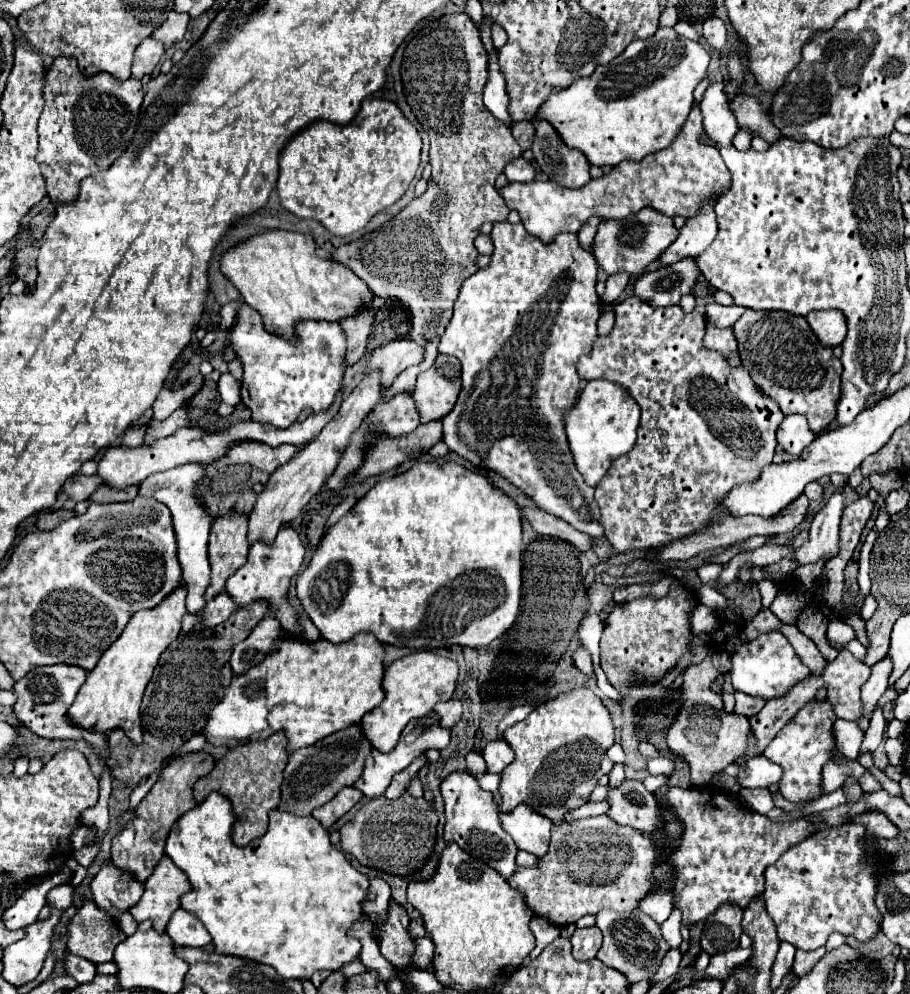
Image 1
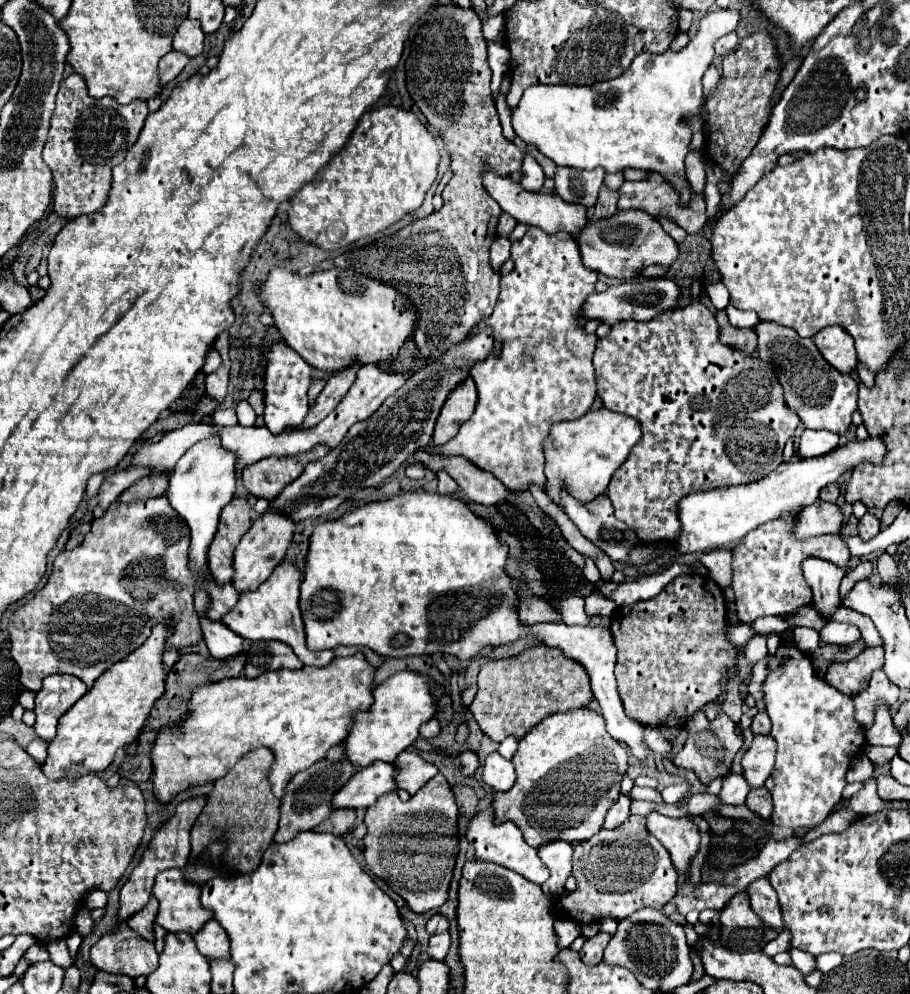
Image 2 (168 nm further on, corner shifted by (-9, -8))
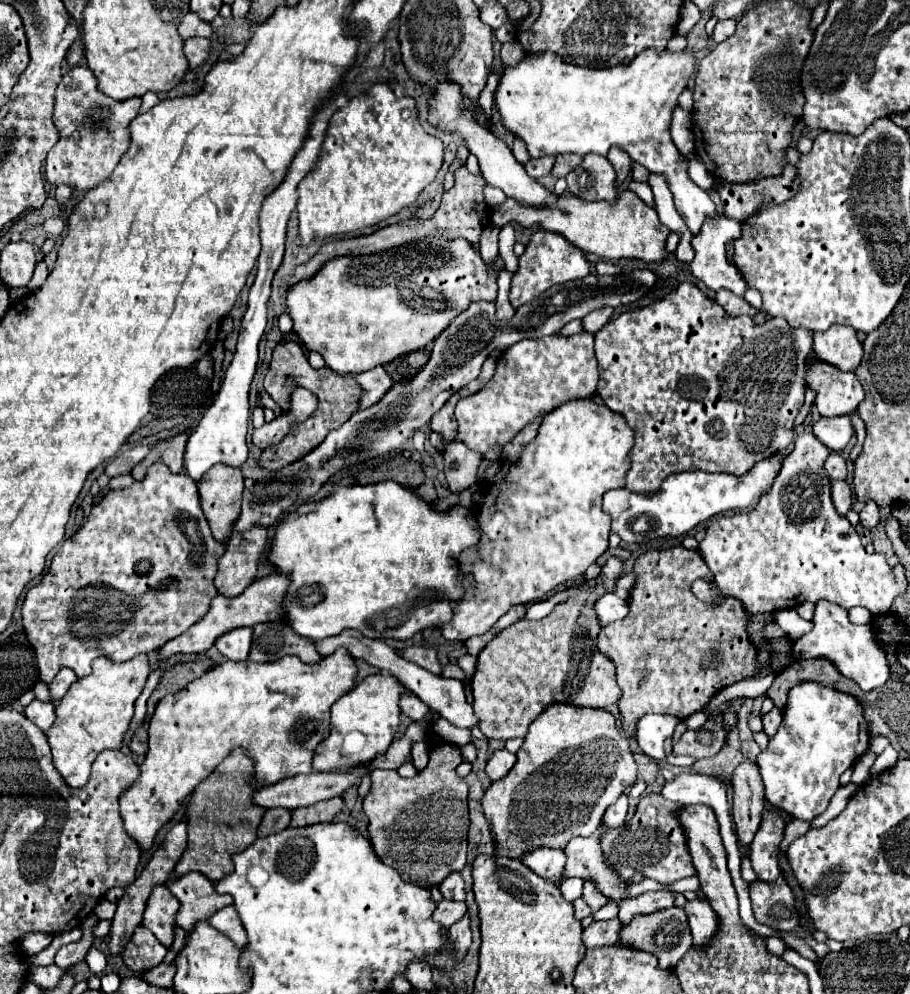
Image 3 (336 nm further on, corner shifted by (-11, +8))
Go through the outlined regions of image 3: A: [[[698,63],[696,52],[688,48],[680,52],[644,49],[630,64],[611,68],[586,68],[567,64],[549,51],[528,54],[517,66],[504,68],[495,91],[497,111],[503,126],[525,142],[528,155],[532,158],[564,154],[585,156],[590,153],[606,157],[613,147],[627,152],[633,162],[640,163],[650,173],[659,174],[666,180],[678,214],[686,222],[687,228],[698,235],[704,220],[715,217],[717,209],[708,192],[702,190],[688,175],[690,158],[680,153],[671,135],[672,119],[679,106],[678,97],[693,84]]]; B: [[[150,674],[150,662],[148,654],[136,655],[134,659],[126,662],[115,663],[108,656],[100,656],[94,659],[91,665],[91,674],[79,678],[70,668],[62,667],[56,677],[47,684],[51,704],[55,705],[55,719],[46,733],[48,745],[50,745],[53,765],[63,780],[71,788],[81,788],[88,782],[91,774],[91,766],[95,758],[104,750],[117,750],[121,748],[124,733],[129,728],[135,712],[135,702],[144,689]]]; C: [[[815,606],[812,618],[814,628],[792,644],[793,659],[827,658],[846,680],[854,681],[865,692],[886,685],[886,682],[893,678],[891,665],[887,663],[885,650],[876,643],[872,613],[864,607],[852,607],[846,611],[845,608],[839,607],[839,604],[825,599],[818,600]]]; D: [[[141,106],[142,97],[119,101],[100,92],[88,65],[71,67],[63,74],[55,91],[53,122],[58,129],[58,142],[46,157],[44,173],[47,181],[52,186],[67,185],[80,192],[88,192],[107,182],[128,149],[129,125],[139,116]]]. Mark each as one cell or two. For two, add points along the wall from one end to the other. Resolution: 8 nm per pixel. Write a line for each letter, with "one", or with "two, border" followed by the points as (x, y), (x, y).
A: one
B: two, border (79, 679), (67, 689), (56, 705)
C: two, border (847, 611), (847, 618), (852, 623), (871, 625)
D: one

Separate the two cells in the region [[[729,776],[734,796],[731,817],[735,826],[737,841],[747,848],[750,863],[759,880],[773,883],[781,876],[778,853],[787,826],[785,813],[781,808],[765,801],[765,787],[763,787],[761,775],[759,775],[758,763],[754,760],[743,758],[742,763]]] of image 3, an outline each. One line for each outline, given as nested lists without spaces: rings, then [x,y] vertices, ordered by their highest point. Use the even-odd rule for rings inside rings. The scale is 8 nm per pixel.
[[[743,758],[742,763],[729,776],[734,796],[731,817],[737,841],[748,848],[762,823],[765,787],[759,775],[758,763],[750,758]]]
[[[765,801],[762,823],[747,848],[752,868],[763,882],[773,883],[781,876],[778,853],[785,836],[786,821],[781,808]]]

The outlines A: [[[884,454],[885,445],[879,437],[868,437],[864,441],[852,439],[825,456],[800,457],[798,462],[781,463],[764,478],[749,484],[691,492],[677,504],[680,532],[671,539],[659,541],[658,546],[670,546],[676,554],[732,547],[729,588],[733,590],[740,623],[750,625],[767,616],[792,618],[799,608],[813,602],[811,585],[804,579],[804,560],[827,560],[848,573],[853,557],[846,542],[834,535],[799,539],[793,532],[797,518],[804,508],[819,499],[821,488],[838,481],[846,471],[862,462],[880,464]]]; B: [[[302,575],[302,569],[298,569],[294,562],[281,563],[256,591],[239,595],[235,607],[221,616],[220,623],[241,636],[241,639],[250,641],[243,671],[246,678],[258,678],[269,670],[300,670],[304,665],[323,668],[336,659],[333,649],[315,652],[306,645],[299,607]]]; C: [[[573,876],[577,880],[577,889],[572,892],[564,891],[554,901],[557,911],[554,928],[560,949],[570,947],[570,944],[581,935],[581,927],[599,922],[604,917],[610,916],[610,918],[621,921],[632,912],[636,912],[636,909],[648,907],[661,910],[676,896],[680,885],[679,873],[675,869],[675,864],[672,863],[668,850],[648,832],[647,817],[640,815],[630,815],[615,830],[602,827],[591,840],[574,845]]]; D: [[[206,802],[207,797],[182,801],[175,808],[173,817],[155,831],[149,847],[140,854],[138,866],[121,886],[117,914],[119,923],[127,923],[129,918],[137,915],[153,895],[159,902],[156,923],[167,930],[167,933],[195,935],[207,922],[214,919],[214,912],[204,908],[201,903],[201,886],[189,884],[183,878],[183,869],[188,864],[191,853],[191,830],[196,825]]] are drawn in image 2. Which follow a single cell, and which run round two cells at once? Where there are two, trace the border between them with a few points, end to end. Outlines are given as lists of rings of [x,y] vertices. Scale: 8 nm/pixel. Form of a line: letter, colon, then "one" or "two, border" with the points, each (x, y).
A: two, border (800, 511), (784, 511), (775, 519), (754, 527), (742, 539), (731, 546)
B: two, border (250, 642), (259, 639), (283, 641), (305, 664)
C: two, border (557, 917), (567, 916), (581, 926)
D: two, border (182, 869), (175, 867), (164, 869), (154, 879), (151, 889), (153, 894)

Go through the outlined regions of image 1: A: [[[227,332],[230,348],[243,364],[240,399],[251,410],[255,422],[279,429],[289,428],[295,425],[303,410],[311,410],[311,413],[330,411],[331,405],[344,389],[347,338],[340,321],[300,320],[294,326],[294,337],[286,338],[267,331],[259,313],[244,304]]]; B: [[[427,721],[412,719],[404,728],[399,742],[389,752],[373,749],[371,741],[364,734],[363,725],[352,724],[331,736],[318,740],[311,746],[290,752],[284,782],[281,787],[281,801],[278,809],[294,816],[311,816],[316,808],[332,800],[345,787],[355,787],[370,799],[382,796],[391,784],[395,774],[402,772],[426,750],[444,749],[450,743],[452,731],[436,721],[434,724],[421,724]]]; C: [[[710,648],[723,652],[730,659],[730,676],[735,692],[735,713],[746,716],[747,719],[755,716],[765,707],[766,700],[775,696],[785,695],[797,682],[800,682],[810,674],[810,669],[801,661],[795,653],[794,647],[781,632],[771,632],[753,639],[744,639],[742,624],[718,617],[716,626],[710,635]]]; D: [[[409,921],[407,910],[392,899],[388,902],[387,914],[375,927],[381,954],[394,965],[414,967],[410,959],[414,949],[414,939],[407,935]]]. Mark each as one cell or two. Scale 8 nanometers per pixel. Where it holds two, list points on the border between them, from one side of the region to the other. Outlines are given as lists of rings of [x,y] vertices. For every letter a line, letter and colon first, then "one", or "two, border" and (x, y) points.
A: one
B: two, border (373, 749), (366, 758), (362, 773), (354, 786)
C: two, border (737, 690), (758, 695), (765, 701)
D: one

